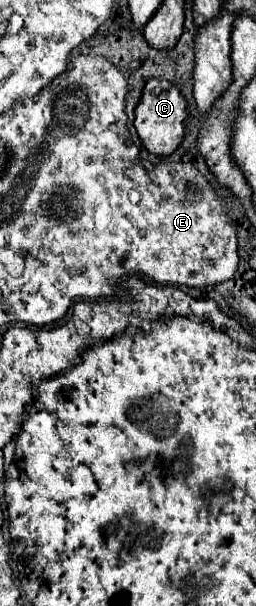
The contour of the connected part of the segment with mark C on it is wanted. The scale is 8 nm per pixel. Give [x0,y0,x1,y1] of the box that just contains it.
[134,79,188,155]

